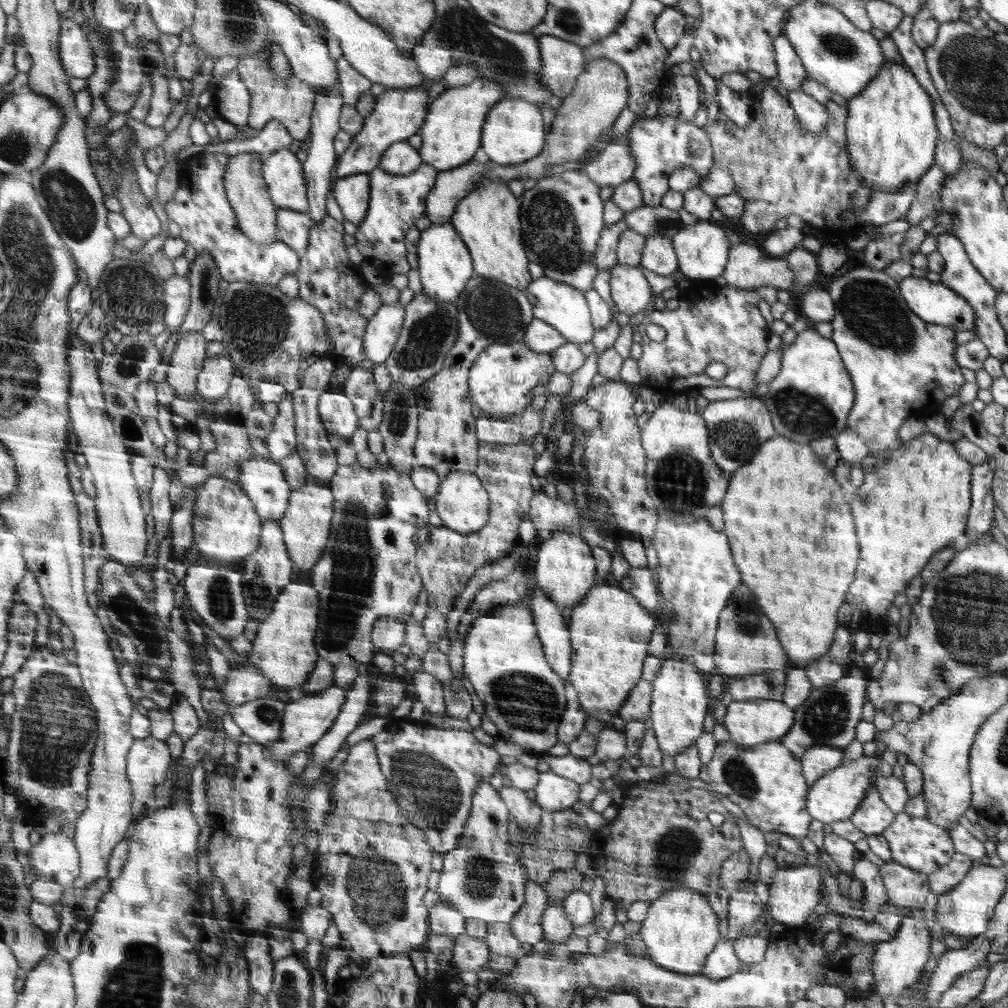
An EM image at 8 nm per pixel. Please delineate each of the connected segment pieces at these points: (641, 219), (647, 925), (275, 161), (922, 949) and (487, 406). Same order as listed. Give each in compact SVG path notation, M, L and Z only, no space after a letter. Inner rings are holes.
M661 205L636 208L625 214L624 222L628 229L638 232L646 239L652 238L652 236L671 238L685 227L678 220L678 212L663 208Z
M691 888L664 892L651 901L638 933L646 945L646 957L650 961L687 975L700 974L706 966L707 956L722 941L718 917L708 904L707 894Z
M289 148L280 149L263 160L263 179L270 190L271 200L279 210L288 208L308 213L307 184L304 184L300 160Z
M903 917L900 928L893 939L879 942L874 956L876 994L881 998L899 997L906 986L911 986L922 975L924 966L930 958L931 939L935 929L924 920Z
M524 342L513 344L494 344L488 347L480 360L476 361L476 368L472 368L472 400L476 400L476 406L480 412L496 420L508 420L513 416L522 414L532 403L532 388L546 386L551 376L556 371L554 362L548 353L536 353L528 349Z

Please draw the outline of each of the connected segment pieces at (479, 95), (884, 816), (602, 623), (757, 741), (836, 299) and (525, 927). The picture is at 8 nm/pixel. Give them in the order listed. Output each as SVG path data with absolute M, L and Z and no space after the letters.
M477 78L467 86L450 87L434 100L427 112L426 122L418 134L422 145L418 150L424 164L430 164L437 171L450 171L466 164L476 150L481 148L484 116L489 114L506 96L502 84Z
M876 779L872 780L871 788L867 792L867 798L851 816L850 822L854 824L866 837L883 835L893 823L895 812L889 809L883 801L879 789L876 788Z
M607 584L593 587L583 604L572 608L572 620L570 625L571 648L576 650L576 656L572 659L570 684L578 693L578 700L584 712L590 714L592 719L600 720L607 726L611 726L610 720L619 714L623 704L630 698L643 675L643 663L648 656L648 642L650 634L654 630L656 620L650 616L648 609L636 602L636 597L624 589Z
M754 699L728 701L724 717L724 726L731 740L740 747L756 747L784 738L795 724L795 711L787 707L782 700Z
M861 266L836 277L827 288L836 308L831 320L832 340L840 344L839 352L844 352L844 364L848 364L852 380L856 380L856 392L860 392L860 396L855 396L856 408L852 408L847 424L852 424L851 429L865 440L869 452L877 455L878 459L884 448L896 442L898 428L910 416L910 410L924 406L930 398L935 401L936 394L940 392L942 400L954 396L966 384L960 372L961 366L954 358L957 348L955 329L916 316L903 297L900 285L895 277L888 276L884 271Z
M527 879L527 902L510 926L512 934L521 942L531 945L544 941L541 920L546 908L547 894L544 884Z

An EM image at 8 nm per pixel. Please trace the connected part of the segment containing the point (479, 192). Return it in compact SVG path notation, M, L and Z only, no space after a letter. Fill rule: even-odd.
M484 177L484 180L480 178L479 186L476 186L476 190L468 194L466 199L460 200L456 213L449 222L455 225L458 236L461 236L467 243L474 261L476 275L500 280L502 283L510 285L510 287L525 291L525 288L530 286L532 278L528 274L528 257L527 254L524 254L526 249L523 246L522 221L519 219L521 214L520 204L518 204L516 196L506 188L506 183L500 183L490 179L490 177Z

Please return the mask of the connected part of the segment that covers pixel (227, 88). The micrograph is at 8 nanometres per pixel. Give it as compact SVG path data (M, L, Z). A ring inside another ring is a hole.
M234 70L223 79L214 96L220 116L239 127L248 125L252 103L248 86L243 81L239 70Z

